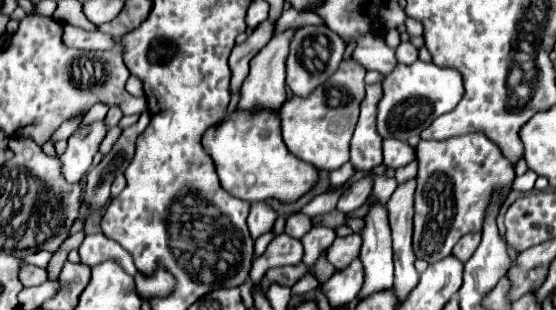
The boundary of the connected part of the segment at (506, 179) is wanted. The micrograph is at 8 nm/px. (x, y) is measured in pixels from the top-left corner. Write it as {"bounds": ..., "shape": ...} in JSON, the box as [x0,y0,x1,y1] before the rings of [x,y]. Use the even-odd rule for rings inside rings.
{"bounds":[414,133,514,263],"shape":[[[466,133],[444,141],[420,141],[416,147],[418,177],[416,177],[416,199],[414,199],[414,253],[418,259],[436,263],[452,253],[452,247],[466,233],[482,231],[484,213],[490,203],[492,191],[514,181],[512,167],[500,149],[484,137],[484,133]]]}

